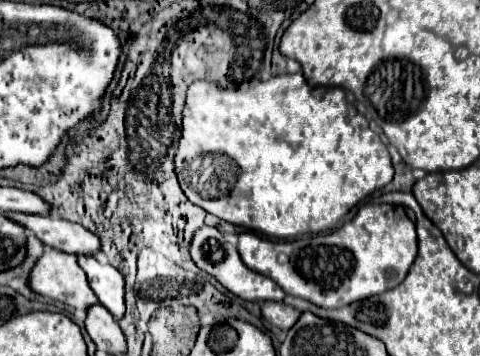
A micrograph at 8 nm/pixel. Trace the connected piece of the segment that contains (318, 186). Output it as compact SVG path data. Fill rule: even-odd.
M302 72L276 75L254 89L220 89L196 81L188 87L176 173L186 197L218 219L278 239L332 229L358 201L394 177L388 147L348 103L340 87L310 87Z

